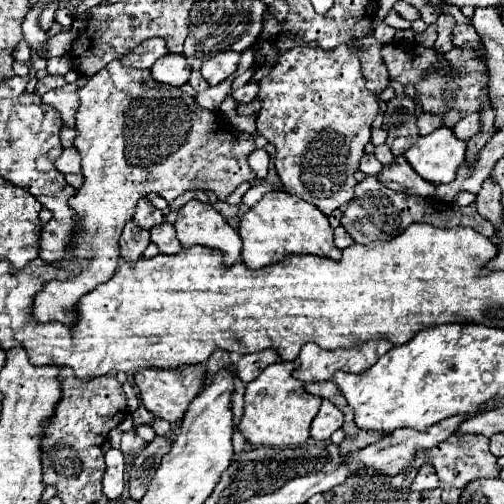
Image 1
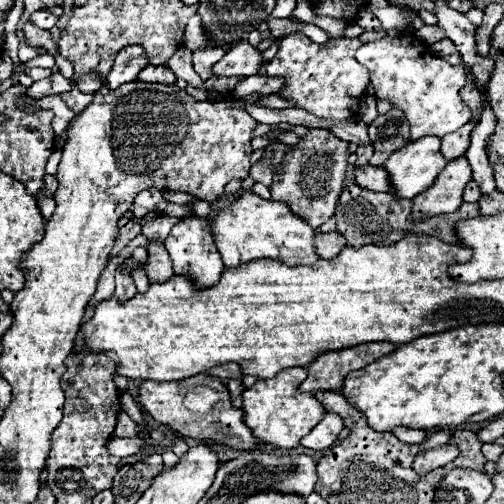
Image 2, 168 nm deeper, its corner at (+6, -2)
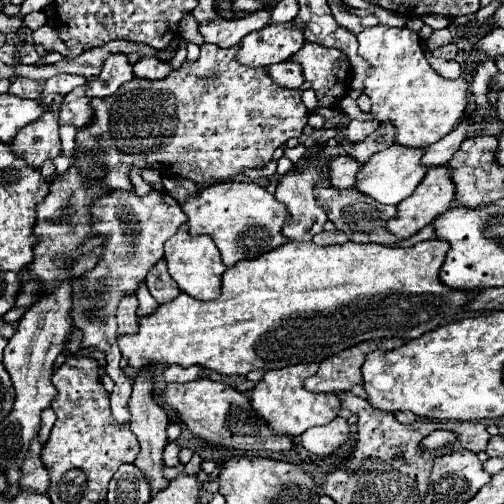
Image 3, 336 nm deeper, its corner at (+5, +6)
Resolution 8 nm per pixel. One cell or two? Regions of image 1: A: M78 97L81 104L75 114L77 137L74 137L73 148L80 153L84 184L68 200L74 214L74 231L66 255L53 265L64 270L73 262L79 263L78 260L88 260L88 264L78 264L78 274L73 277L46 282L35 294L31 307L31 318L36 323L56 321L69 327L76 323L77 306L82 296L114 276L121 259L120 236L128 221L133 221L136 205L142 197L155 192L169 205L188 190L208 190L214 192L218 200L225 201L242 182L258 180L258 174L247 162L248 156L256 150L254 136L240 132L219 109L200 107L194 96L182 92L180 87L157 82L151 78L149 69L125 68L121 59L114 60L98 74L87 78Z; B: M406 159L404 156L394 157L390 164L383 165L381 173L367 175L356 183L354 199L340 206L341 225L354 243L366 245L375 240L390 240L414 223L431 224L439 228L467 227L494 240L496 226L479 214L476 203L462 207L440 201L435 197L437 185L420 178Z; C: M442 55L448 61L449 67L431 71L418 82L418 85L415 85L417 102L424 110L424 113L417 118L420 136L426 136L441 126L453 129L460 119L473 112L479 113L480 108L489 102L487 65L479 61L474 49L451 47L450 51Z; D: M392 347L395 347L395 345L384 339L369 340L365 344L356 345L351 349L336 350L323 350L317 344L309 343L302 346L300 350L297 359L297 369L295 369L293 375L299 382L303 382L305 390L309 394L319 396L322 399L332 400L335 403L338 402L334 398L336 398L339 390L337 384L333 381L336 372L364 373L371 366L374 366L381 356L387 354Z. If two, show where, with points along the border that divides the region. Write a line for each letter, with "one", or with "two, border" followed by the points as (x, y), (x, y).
A: one
B: two, border (374, 177), (391, 189), (424, 197), (434, 197)
C: two, border (424, 112), (440, 114), (444, 118), (443, 122), (445, 125)
D: two, border (332, 380), (325, 379), (308, 382), (305, 385)

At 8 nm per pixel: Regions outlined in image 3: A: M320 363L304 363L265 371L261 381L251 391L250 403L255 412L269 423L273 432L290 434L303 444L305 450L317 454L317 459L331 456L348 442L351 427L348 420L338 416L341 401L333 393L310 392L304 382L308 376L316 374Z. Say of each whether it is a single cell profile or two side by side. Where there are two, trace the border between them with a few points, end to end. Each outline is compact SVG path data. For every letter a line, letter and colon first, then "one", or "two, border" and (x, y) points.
A: two, border (337, 416), (325, 425), (309, 427), (298, 440)

